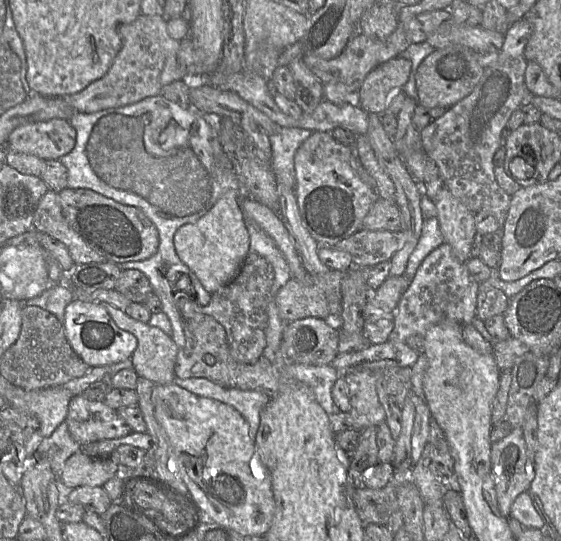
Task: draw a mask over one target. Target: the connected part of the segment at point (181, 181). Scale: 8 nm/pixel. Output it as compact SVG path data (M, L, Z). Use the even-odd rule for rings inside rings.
M162 95L152 96L145 98L137 103L126 105L123 107L118 108L110 108L106 110L101 110L94 113L75 113L70 119L69 123L74 127L76 130L76 144L73 150L65 155L62 156L59 161L67 168L68 171L68 180L67 180L67 188L83 188L83 189L90 189L93 190L99 194L102 194L106 197L109 197L121 204L134 206L139 208L155 225L158 234L159 234L159 246L157 252L151 256L148 259L142 260L142 261L131 261L127 263L121 263L119 266L120 270L139 270L142 273L146 275L146 277L149 279L150 284L153 289L153 293L157 295L161 301L162 304L162 312L165 313L168 316L168 320L171 323L172 331L171 331L171 338L177 345L178 349L181 349L185 346L185 333L183 328L183 320L181 317L181 304L183 307L188 307L192 303L196 303L200 306L206 306L209 304L211 300L211 295L202 285L196 274L179 258L175 251L174 246L174 236L175 233L179 228L181 228L183 225L191 224L196 222L198 219L200 219L202 216L204 216L216 203L216 201L229 189L239 189L242 193L241 199L245 198L247 193L243 189L243 186L236 175L233 164L231 160L228 158L228 156L225 154L225 152L222 149L221 144L219 143L219 137L213 138L212 134L212 128L210 124L206 121L204 118L204 114L200 112L198 109L196 109L193 106L189 106L187 108L181 107L175 102L172 102L166 98L164 98ZM182 277L182 279L188 280L187 282L181 280L177 286L180 286L182 289L182 286L185 286L185 290L180 291L180 293L175 296L174 291L172 287L177 284L179 281L179 278Z

